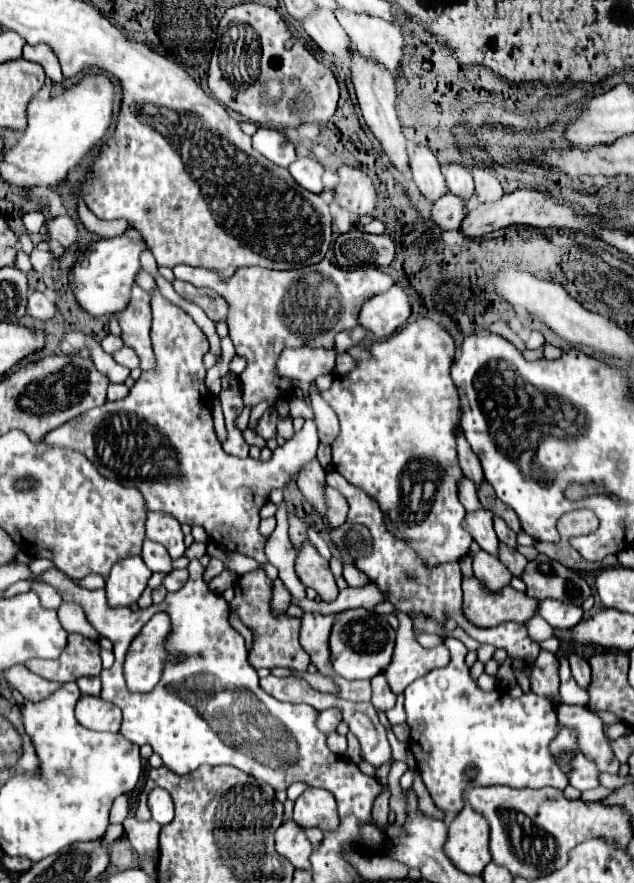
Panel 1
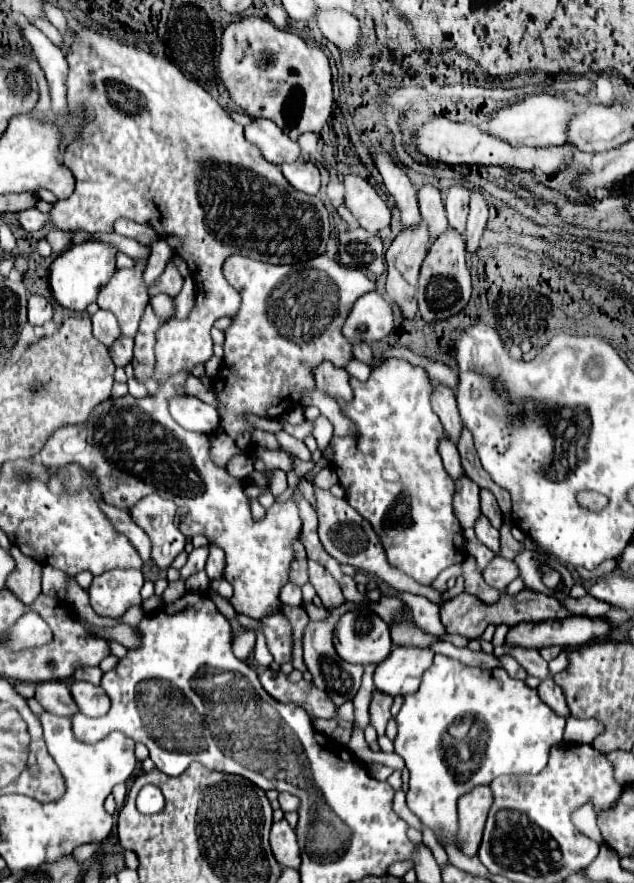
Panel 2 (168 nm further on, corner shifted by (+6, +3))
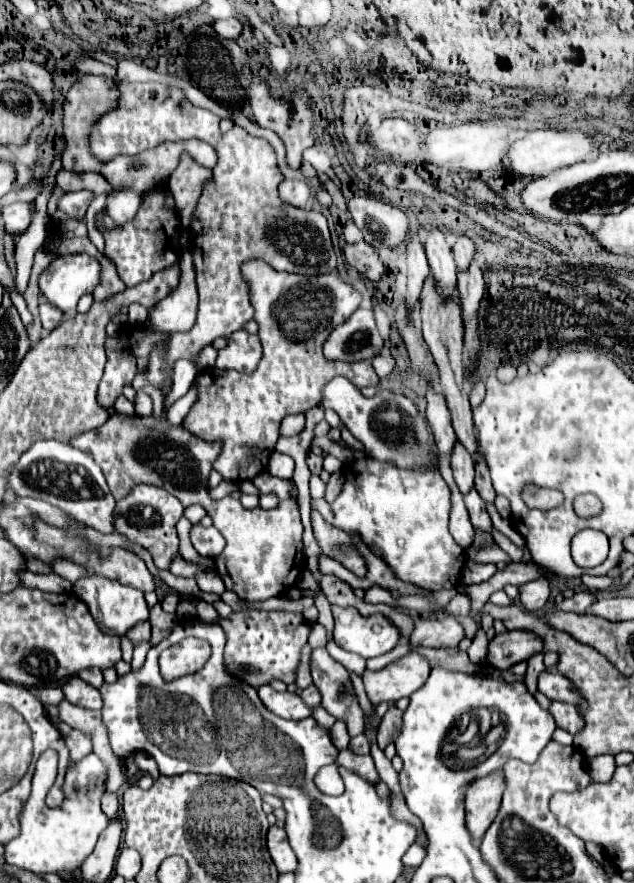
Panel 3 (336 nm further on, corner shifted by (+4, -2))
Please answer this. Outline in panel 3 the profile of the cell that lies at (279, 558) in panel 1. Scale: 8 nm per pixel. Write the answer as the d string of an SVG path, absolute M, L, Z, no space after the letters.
M273 452L271 458L269 458L269 474L277 476L277 478L291 478L293 476L293 458L287 456L287 454L281 454L281 452Z

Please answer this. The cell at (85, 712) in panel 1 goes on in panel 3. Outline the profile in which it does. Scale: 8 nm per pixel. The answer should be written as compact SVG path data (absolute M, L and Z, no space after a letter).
M79 676L69 678L63 684L63 692L65 692L65 698L71 704L75 704L75 706L89 708L89 710L101 710L101 706L103 706L99 690L93 688L93 686L89 686L87 682L83 682Z

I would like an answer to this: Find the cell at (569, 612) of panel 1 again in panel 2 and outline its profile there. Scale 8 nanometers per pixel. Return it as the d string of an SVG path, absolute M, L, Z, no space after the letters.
M585 595L585 597L581 597L581 599L569 597L569 599L563 601L563 607L565 607L571 615L587 615L587 617L599 617L599 615L605 615L605 613L611 609L611 605L599 601L599 599L591 597L591 595Z

